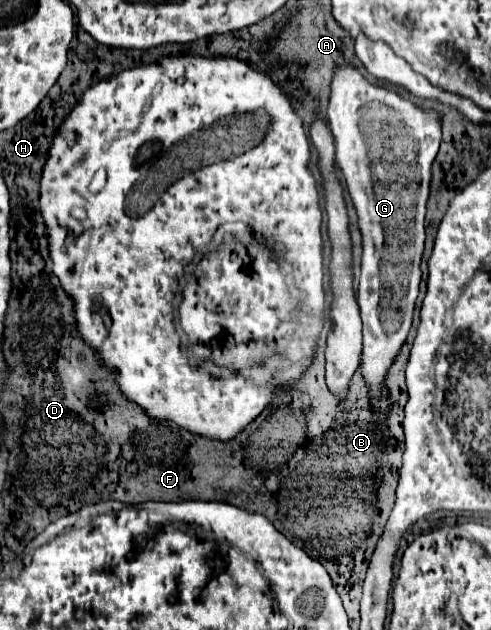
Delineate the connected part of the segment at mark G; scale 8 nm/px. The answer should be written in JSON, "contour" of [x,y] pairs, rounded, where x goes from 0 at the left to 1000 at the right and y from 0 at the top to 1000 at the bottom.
{"contour":[[[686,103],[674,122],[670,151],[670,202],[678,205],[686,227],[686,262],[695,265],[715,316],[731,341],[731,360],[739,370],[739,417],[735,417],[735,449],[727,462],[727,481],[739,506],[739,595],[760,624],[764,652],[792,652],[788,624],[780,602],[821,548],[845,490],[845,475],[853,465],[853,414],[866,386],[866,322],[874,313],[878,259],[898,230],[898,179],[882,173],[857,173],[837,160],[817,157],[796,141],[756,132],[719,103]]]}

